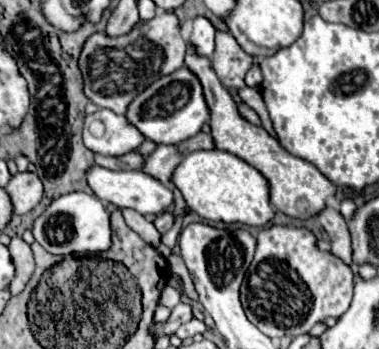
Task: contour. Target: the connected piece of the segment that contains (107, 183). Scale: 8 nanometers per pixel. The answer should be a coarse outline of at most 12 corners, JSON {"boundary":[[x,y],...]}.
{"boundary":[[87,171],[93,193],[119,209],[163,213],[171,189],[141,171]]}

